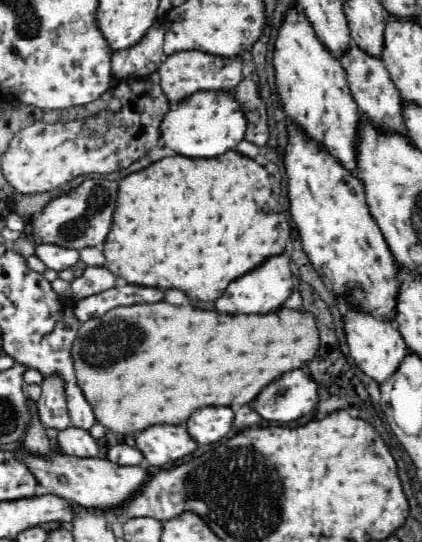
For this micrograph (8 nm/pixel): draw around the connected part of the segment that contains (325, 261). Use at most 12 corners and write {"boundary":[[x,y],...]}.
{"boundary":[[297,124],[290,214],[332,294],[394,321],[398,271],[362,181]]}

